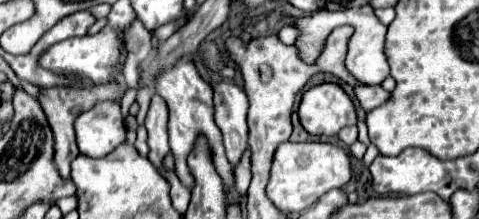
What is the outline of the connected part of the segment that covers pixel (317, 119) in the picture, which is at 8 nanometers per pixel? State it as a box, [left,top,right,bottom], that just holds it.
[298,83,356,135]

